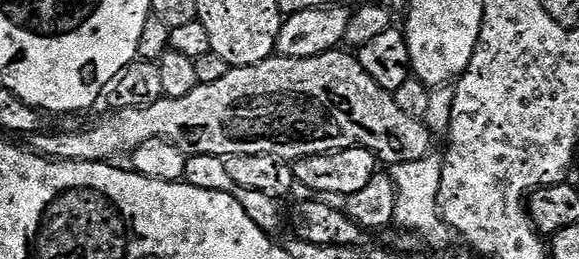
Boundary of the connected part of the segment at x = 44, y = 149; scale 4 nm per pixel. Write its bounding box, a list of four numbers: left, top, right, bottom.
[29,51,432,166]

